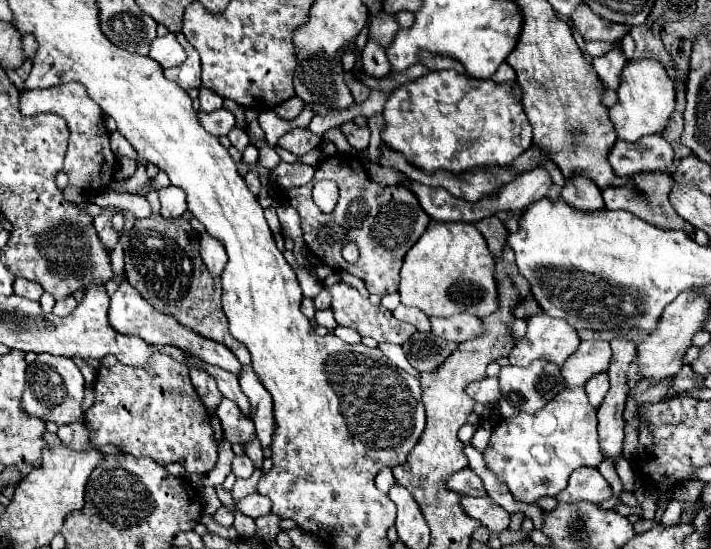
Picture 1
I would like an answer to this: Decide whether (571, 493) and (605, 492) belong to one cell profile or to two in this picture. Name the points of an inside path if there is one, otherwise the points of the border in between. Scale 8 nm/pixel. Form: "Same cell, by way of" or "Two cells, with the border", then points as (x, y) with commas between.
Same cell, by way of (588, 492)

